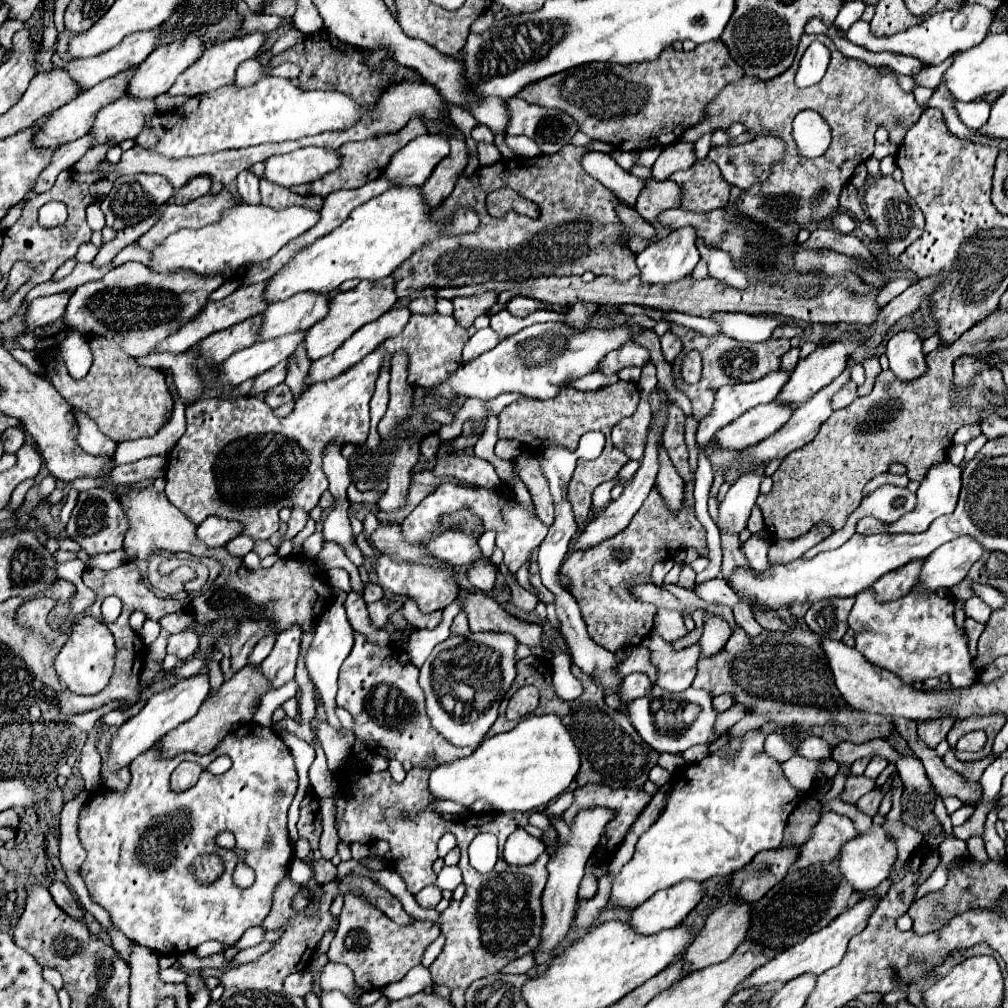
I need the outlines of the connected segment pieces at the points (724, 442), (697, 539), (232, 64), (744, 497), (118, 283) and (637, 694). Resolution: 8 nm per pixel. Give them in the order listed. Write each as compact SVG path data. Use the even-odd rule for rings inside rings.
M760 404L744 412L744 416L728 424L728 428L722 428L722 432L718 432L712 440L726 450L742 450L746 446L754 446L760 440L772 436L776 430L780 430L790 420L794 410L794 404Z
M655 487L626 530L592 548L572 552L562 564L562 574L566 574L572 582L570 592L578 600L590 638L610 652L622 646L638 646L652 632L657 608L651 603L642 603L631 592L626 592L628 582L638 574L650 576L656 562L668 560L676 552L688 548L696 548L700 556L708 556L704 526L686 500L680 512L672 512Z
M250 34L250 36L234 36L234 38L230 38L228 42L210 46L208 50L204 50L202 58L200 58L196 64L192 64L192 68L184 70L184 72L178 76L176 84L168 90L168 94L170 94L170 96L178 96L178 94L202 94L202 92L216 90L216 88L220 88L220 86L232 84L234 78L236 78L238 66L240 66L244 60L258 58L258 54L262 52L266 40L268 40L266 34Z
M752 468L742 472L730 486L726 498L720 502L720 520L718 520L718 524L726 532L740 534L740 530L746 528L750 510L756 504L756 498L760 496L760 484L762 476L758 474L758 470Z
M126 262L108 272L102 280L76 288L68 302L64 324L82 334L94 332L116 338L130 356L142 358L152 354L162 340L198 316L208 304L210 294L222 284L224 278L220 274L196 276L192 270L158 274L140 262Z
M634 672L634 674L626 676L622 680L620 688L618 688L618 696L620 696L620 702L622 702L622 710L628 712L628 702L646 696L650 690L652 690L652 682L648 680L646 674Z

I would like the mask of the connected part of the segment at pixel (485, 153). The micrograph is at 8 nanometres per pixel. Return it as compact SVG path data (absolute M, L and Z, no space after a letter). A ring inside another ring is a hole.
M478 143L477 150L480 166L492 165L501 160L501 154L493 143Z

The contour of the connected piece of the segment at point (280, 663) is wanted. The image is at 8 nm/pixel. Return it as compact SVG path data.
M298 624L280 632L270 656L260 664L260 670L264 672L264 676L270 678L274 688L280 688L282 684L294 678L296 660L300 652L300 636L302 628Z

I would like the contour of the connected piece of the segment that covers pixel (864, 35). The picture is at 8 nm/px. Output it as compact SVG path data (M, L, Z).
M968 4L968 6L962 6L960 10L938 12L938 14L930 16L930 18L926 18L922 24L914 26L912 30L906 30L906 32L900 32L900 34L894 34L894 36L888 36L888 38L876 38L876 36L872 36L869 22L858 20L858 22L854 22L850 26L850 30L846 32L846 38L852 44L858 44L858 46L862 46L862 48L866 48L870 52L890 50L890 52L914 56L922 64L942 64L950 54L954 54L958 50L968 50L972 46L980 44L988 36L988 32L990 32L992 16L994 14L986 6Z

